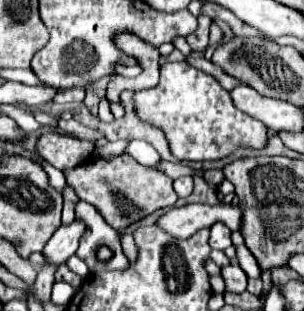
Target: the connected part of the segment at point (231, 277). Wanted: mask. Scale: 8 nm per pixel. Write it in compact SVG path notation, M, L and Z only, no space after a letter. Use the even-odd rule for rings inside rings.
M226 266L222 268L222 278L226 282L226 290L228 292L244 292L246 290L246 282L248 282L248 276L242 272L240 266Z

